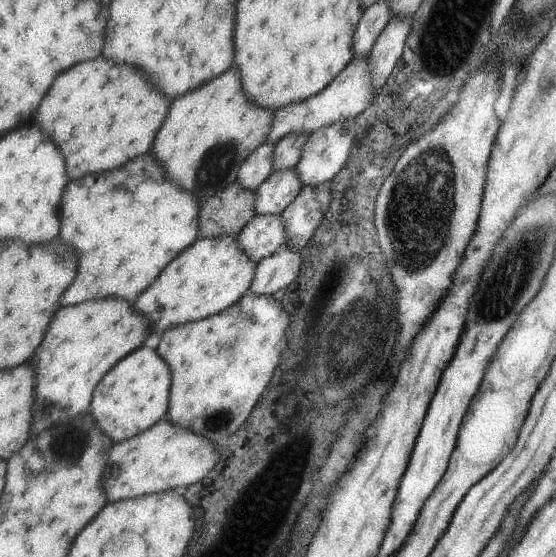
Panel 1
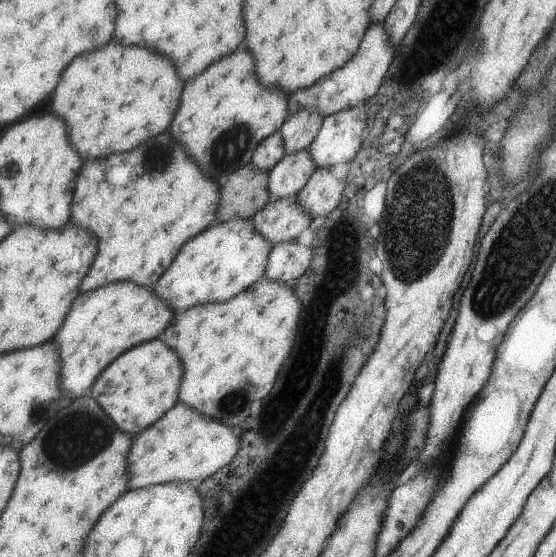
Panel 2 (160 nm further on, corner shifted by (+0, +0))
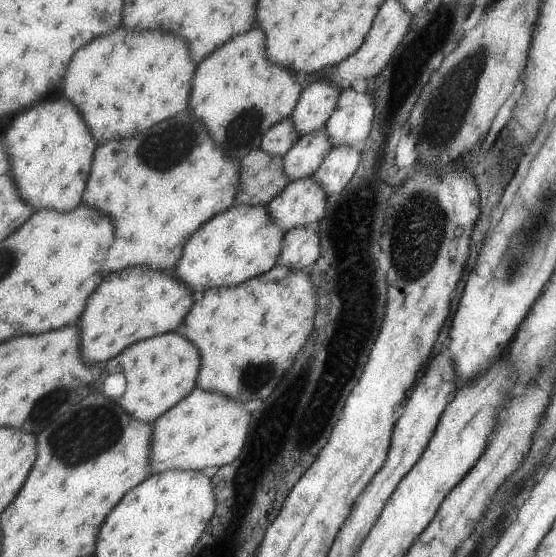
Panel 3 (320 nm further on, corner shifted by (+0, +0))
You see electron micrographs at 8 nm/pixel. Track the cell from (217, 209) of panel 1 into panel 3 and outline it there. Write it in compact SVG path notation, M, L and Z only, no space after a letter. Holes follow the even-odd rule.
M251 149L239 162L239 182L233 205L265 206L288 183L282 173L282 156Z

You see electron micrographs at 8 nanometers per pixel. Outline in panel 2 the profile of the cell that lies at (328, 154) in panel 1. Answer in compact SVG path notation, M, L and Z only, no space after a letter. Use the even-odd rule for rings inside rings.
M362 103L327 115L307 150L317 167L331 167L341 162L351 162L357 157L361 127Z

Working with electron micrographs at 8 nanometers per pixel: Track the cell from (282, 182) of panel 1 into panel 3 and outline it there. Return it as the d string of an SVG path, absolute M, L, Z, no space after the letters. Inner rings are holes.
M323 127L302 134L282 156L282 173L289 181L312 176L332 149Z

